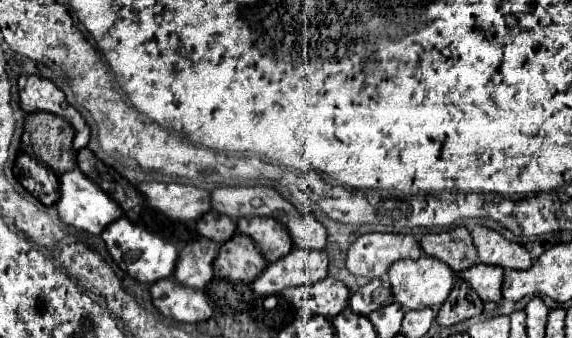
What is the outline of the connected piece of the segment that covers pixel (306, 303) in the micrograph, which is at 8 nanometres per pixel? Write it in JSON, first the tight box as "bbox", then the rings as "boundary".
{"bbox":[297,276,349,318],"boundary":[[[327,276],[307,288],[301,288],[303,299],[299,301],[297,314],[317,314],[325,318],[335,318],[349,304],[349,290],[343,282]]]}

